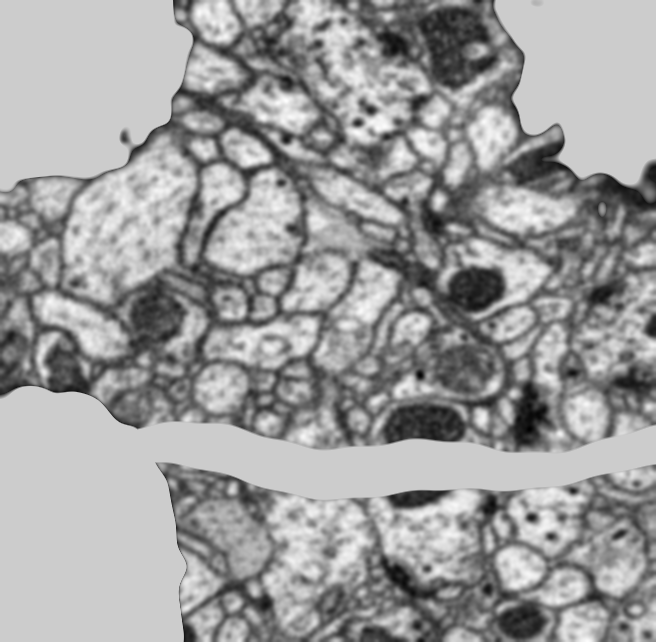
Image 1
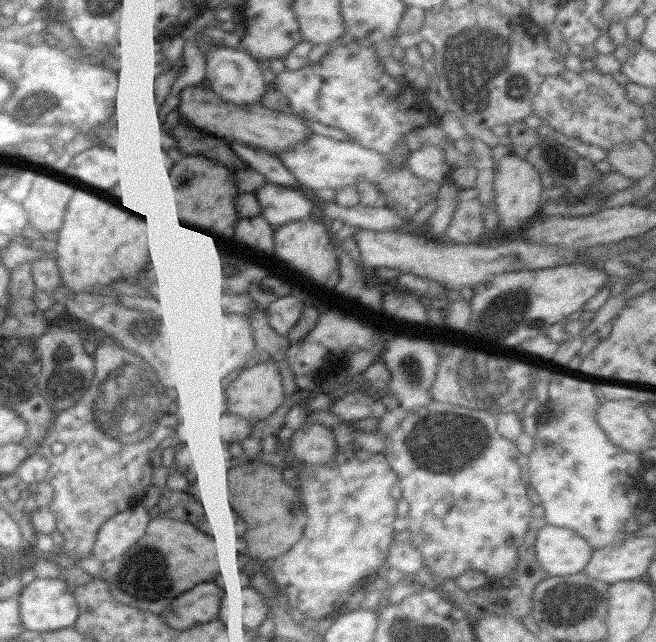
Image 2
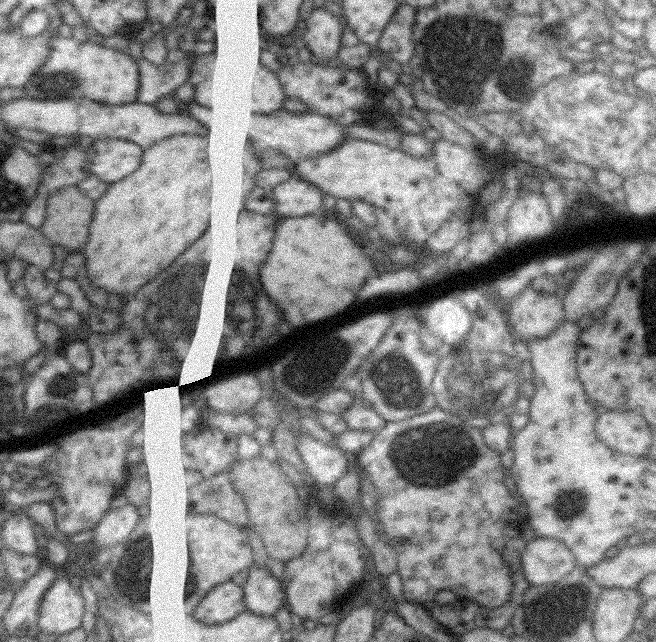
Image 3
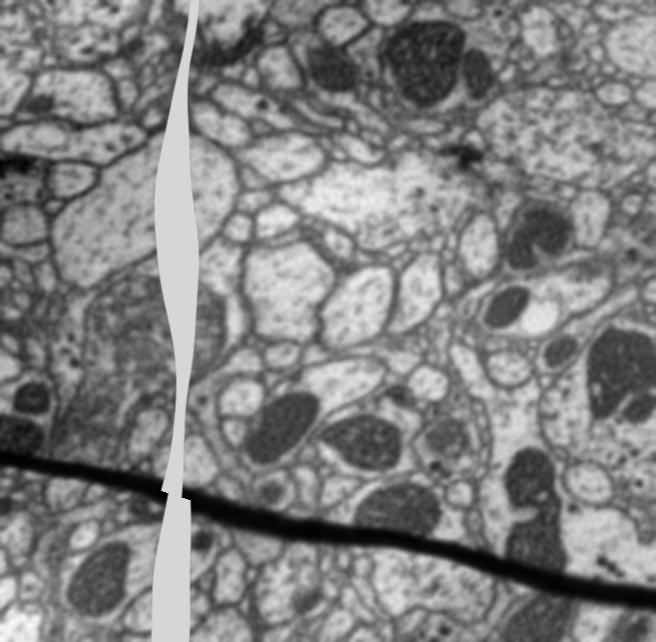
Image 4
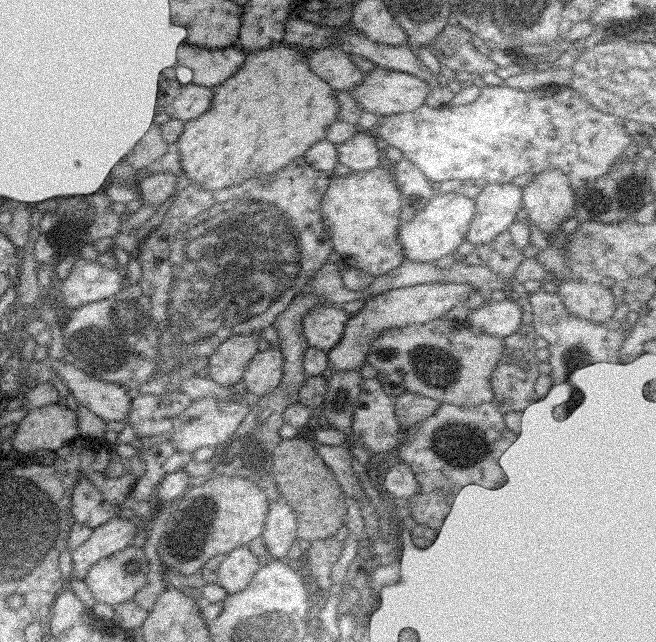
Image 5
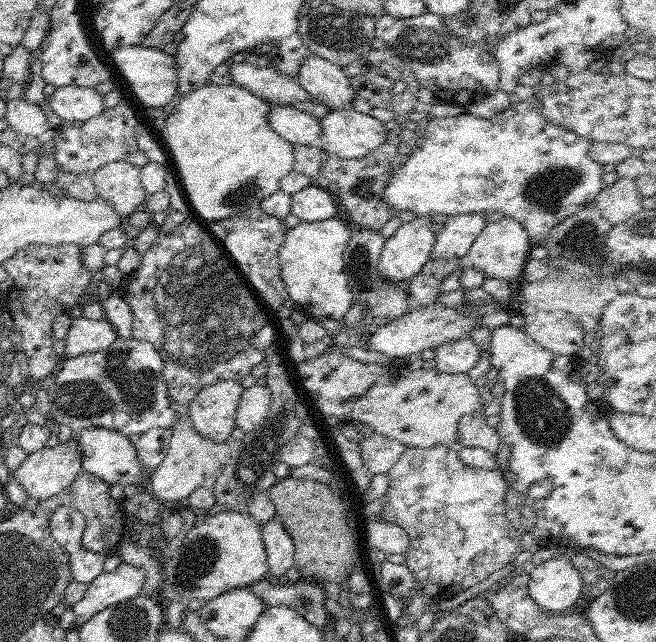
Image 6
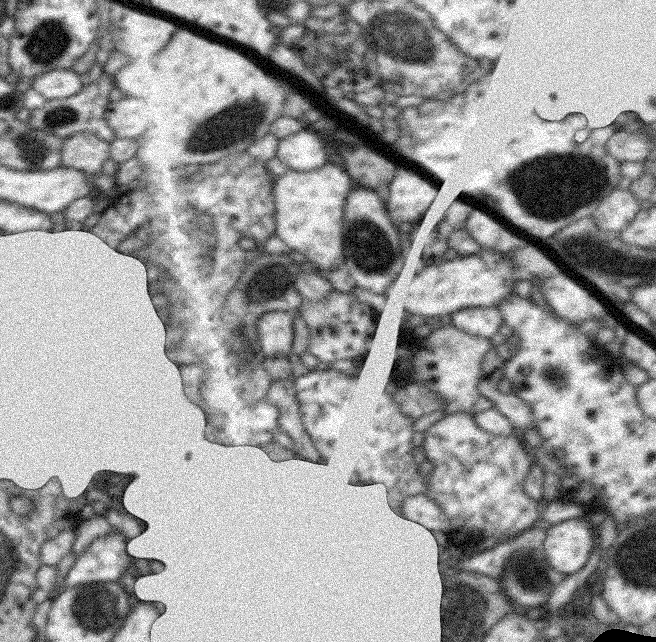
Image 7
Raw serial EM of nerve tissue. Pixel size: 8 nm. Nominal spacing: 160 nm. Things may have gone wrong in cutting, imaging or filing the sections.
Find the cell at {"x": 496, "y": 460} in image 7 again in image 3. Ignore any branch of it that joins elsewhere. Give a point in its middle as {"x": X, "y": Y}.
{"x": 443, "y": 495}

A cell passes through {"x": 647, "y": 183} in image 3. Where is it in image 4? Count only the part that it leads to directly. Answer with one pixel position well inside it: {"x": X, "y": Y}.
{"x": 591, "y": 213}

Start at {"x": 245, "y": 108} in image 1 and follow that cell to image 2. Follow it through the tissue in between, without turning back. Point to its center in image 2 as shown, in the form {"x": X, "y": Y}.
{"x": 321, "y": 163}

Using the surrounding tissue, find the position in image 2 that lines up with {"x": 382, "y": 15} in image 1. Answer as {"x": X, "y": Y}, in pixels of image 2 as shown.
{"x": 408, "y": 47}

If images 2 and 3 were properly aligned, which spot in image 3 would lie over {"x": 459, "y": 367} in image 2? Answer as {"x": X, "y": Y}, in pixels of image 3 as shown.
{"x": 445, "y": 376}

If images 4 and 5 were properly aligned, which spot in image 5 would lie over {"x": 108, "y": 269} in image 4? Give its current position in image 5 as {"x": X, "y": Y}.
{"x": 213, "y": 192}

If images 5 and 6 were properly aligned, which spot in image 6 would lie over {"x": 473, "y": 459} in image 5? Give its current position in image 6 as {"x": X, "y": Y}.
{"x": 430, "y": 498}

